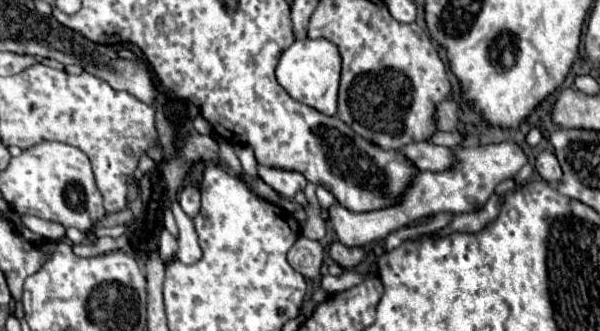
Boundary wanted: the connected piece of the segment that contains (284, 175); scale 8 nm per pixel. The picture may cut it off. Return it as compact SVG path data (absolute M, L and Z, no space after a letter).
M258 165L258 175L264 183L268 183L272 189L276 189L278 193L282 193L286 197L294 197L308 183L306 177L298 171L266 167L266 165Z

